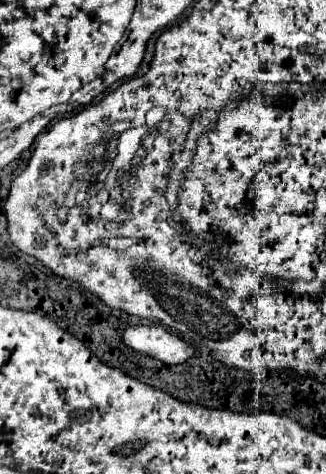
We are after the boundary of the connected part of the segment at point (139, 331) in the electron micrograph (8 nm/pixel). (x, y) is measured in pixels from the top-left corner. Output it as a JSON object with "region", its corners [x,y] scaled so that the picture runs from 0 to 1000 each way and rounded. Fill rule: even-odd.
{"region":[[[491,686],[393,690],[374,703],[374,719],[399,736],[411,736],[423,745],[442,745],[466,757],[485,757],[509,770],[564,766],[595,745],[595,736],[571,719],[558,719],[552,711],[515,703]]]}

